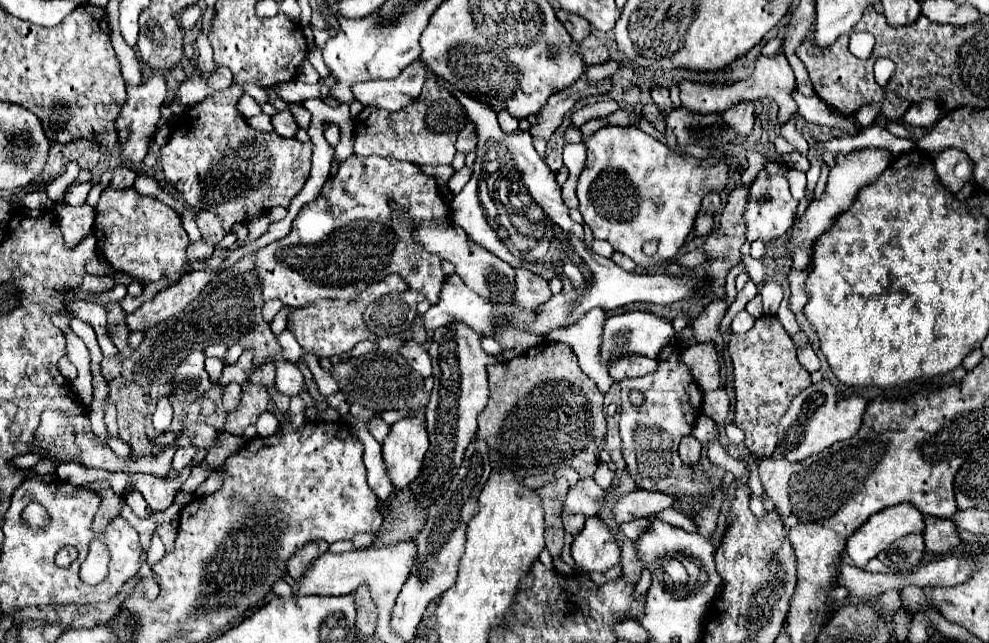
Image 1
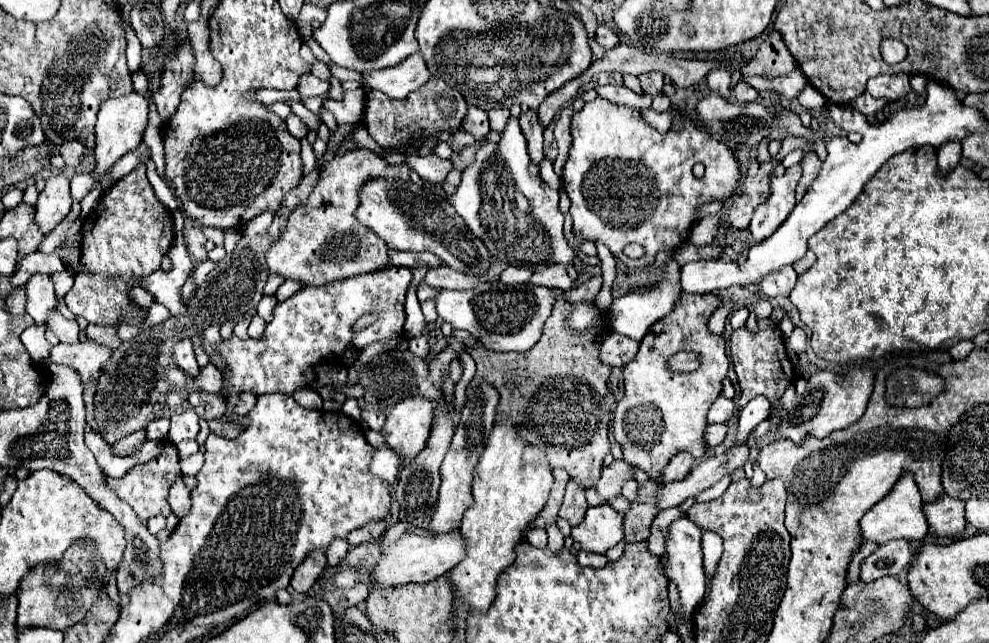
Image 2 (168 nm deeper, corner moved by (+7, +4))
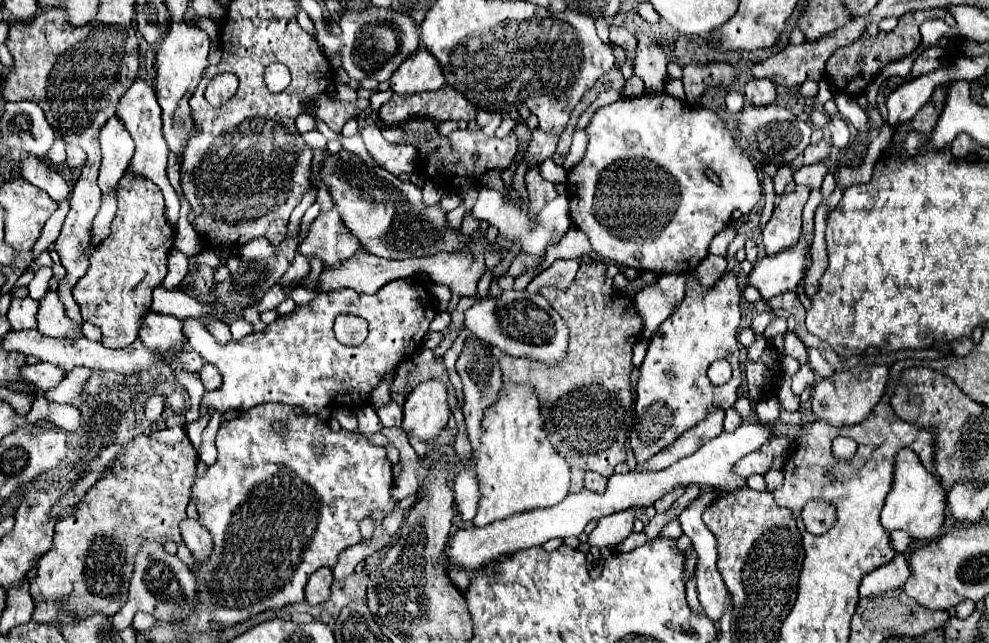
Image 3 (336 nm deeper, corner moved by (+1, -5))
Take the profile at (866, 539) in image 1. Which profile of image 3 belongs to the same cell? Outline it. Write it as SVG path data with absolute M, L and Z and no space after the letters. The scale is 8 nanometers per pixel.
M901 450L895 456L895 470L891 490L885 498L881 512L881 524L887 530L905 530L915 540L933 540L939 536L947 510L947 492L933 472L921 466L919 456L913 450Z

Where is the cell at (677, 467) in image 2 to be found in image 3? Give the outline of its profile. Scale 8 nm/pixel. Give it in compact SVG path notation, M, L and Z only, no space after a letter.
M675 488L673 492L665 494L663 498L659 498L659 500L657 500L655 504L653 504L653 506L655 506L655 510L657 510L657 512L663 512L663 510L669 510L669 508L671 508L671 504L673 504L673 502L675 502L675 500L677 500L677 498L681 496L681 494L683 494L683 488Z

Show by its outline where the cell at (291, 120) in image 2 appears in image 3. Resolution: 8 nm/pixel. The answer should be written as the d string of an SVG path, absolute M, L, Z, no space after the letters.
M317 130L303 134L303 138L305 138L305 144L309 144L313 150L325 150L325 146L327 146L327 138L323 134L319 134Z

